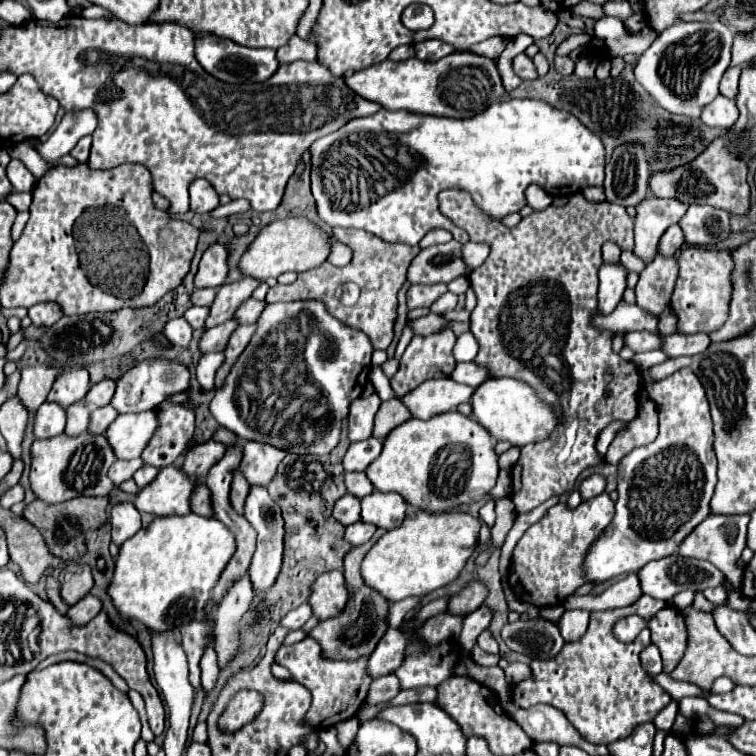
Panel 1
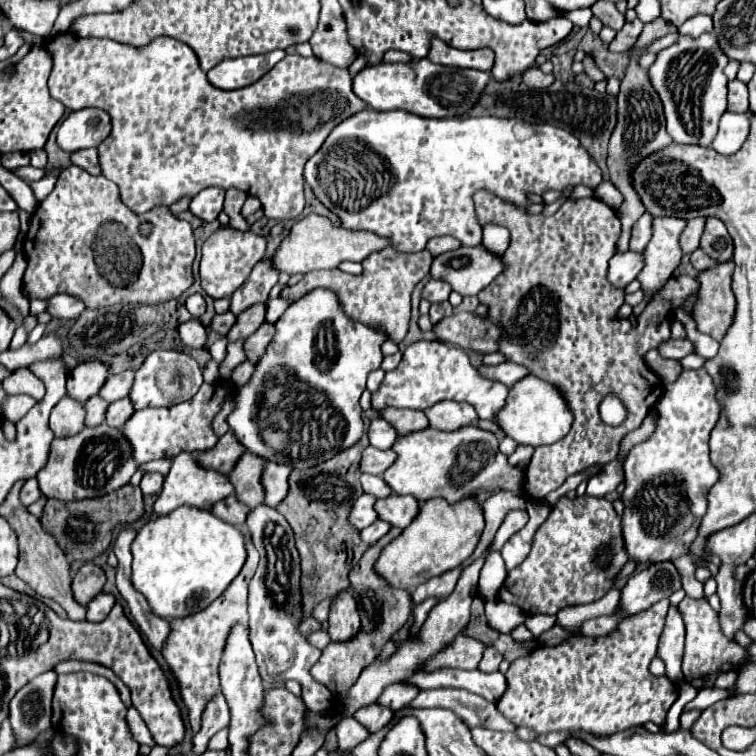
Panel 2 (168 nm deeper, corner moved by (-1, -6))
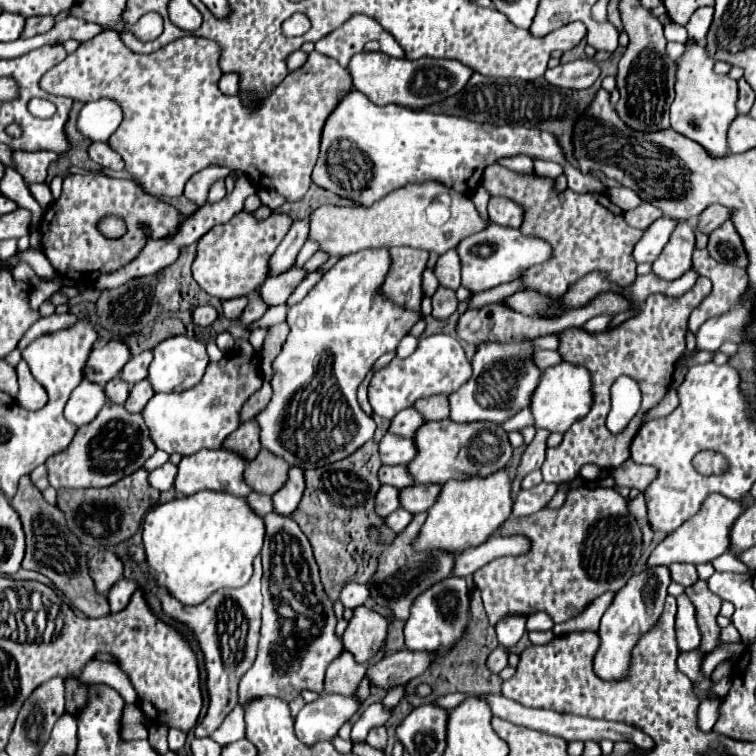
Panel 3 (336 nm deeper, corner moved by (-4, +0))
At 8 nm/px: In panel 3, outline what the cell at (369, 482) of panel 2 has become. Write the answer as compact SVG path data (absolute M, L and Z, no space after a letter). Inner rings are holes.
M383 465L379 471L379 479L383 485L393 485L397 489L403 489L403 487L409 487L415 483L405 465L395 465L395 467Z

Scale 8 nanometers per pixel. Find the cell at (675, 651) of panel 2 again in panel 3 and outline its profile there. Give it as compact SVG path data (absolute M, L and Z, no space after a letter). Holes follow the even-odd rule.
M685 593L677 597L677 643L681 651L691 651L701 645L701 631L695 617L695 605Z

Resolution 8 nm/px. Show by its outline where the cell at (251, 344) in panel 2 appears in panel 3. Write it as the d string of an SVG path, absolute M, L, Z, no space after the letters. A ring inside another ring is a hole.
M279 323L279 325L273 325L269 329L269 335L263 343L263 351L259 353L260 365L263 372L265 372L265 381L271 381L272 361L279 355L285 339L289 335L289 325L287 323Z

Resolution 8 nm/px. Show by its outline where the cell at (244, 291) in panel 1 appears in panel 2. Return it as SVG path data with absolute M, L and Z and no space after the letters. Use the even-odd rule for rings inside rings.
M268 259L260 261L252 269L248 281L240 289L236 289L234 295L230 297L230 311L234 315L238 315L256 303L264 303L268 299L270 289L276 283L278 283L278 273L274 273L274 269L270 269Z

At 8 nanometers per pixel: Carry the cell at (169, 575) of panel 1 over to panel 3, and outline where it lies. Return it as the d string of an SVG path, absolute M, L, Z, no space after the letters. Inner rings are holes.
M201 491L193 497L181 497L157 505L143 521L143 547L147 563L157 575L157 583L167 587L173 597L185 605L203 603L213 591L223 587L243 587L253 575L253 559L259 555L265 537L263 519L247 505L243 497L221 491Z

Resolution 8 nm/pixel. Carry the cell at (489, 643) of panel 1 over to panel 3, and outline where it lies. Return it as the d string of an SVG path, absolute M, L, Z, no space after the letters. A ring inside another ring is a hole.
M499 645L485 661L485 667L491 671L491 673L501 673L505 667L507 667L507 651Z

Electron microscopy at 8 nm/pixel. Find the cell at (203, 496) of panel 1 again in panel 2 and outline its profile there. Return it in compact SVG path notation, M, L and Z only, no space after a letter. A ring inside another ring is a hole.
M234 495L226 497L224 501L218 501L210 511L212 511L212 515L216 515L222 521L228 521L230 525L236 525L236 527L240 527L246 521L246 513L248 513L248 509L244 509L244 505L238 503L238 499Z

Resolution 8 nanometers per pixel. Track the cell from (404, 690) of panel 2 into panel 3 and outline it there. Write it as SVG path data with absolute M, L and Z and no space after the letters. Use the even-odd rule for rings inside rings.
M373 703L373 705L369 705L369 707L363 711L363 715L359 717L359 721L353 725L351 741L353 741L353 743L361 743L361 741L365 741L367 733L369 733L373 727L383 725L383 723L389 719L389 715L391 715L391 713L385 711L381 703Z

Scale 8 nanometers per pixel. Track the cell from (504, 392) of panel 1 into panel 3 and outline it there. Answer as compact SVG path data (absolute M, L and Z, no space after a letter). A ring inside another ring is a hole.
M559 363L543 371L537 393L533 393L531 401L531 411L535 417L535 427L537 429L549 429L565 433L575 421L583 419L593 405L593 381L591 375L585 367L573 365L573 363Z

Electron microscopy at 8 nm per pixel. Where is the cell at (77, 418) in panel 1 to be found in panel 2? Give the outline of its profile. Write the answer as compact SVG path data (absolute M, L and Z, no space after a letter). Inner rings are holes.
M98 395L96 397L90 397L86 403L84 403L84 411L86 411L86 419L84 419L84 425L86 427L96 427L104 421L104 415L106 415L106 401L102 401Z

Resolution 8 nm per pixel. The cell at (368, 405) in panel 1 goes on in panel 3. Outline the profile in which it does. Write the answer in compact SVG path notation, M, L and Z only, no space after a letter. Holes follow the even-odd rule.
M407 407L405 411L397 413L395 419L391 421L391 429L389 433L395 433L395 435L405 435L405 437L415 437L417 429L425 423L423 415L415 409L415 407Z

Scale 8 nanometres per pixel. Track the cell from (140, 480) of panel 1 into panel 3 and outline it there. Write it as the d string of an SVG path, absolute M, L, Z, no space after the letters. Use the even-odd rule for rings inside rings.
M171 461L165 463L163 467L155 469L149 473L149 483L159 489L159 491L167 491L173 487L173 481L175 481L175 475L177 475L177 465L173 465Z

